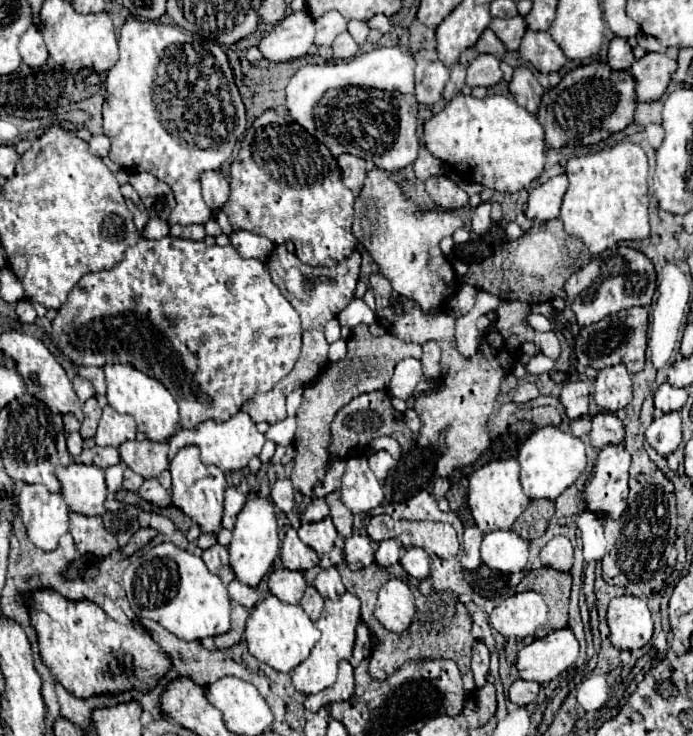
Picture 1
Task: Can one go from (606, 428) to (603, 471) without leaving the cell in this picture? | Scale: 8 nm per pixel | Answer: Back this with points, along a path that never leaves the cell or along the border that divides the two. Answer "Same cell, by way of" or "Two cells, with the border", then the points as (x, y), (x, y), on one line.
Two cells, with the border (599, 451), (603, 447), (605, 447), (605, 445), (620, 445), (623, 443)

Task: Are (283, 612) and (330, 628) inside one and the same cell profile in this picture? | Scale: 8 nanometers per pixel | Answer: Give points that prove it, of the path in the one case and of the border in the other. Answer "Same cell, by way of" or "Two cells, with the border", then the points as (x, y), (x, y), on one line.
Two cells, with the border (291, 674), (291, 671), (299, 663), (303, 663), (309, 657), (311, 649), (321, 638), (321, 632), (315, 627), (314, 622)

